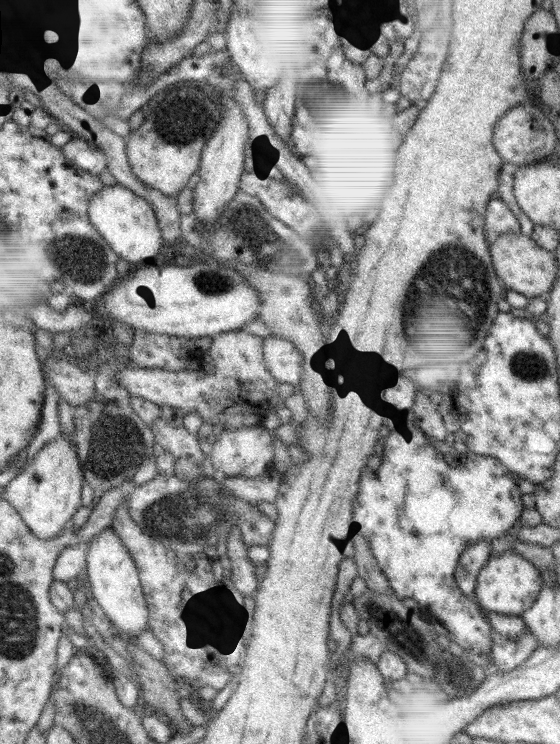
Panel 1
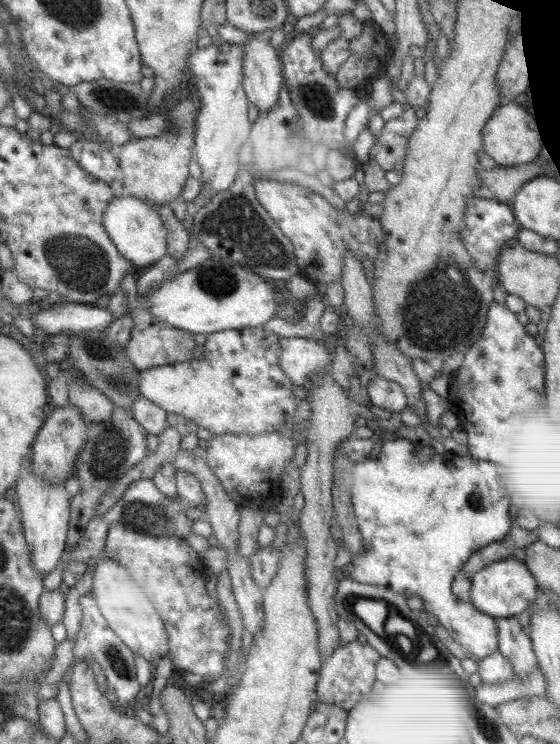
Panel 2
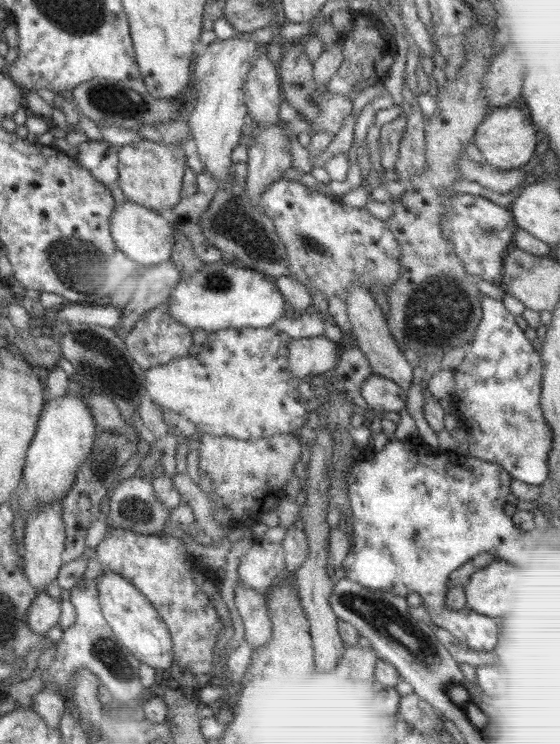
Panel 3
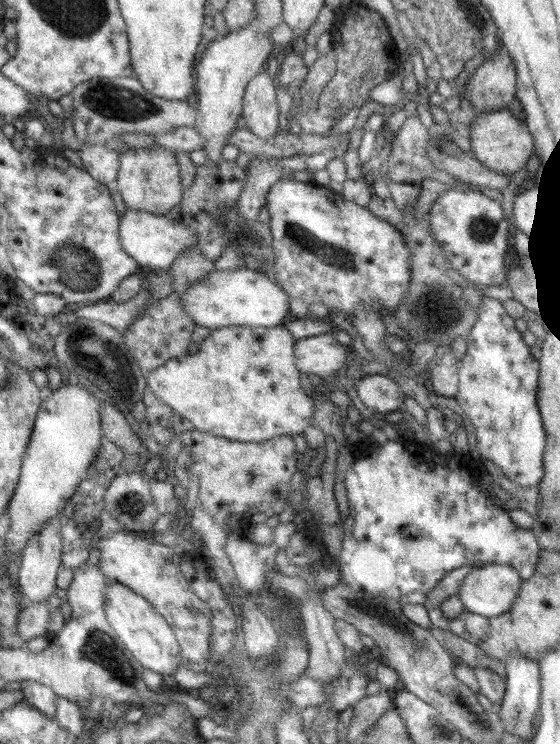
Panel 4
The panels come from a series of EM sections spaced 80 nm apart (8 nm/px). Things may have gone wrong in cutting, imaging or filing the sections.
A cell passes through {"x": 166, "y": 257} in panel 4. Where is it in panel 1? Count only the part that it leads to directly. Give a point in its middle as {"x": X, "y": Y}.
{"x": 127, "y": 223}

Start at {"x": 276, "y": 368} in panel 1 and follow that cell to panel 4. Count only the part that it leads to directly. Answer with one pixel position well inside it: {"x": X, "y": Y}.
{"x": 320, "y": 356}

